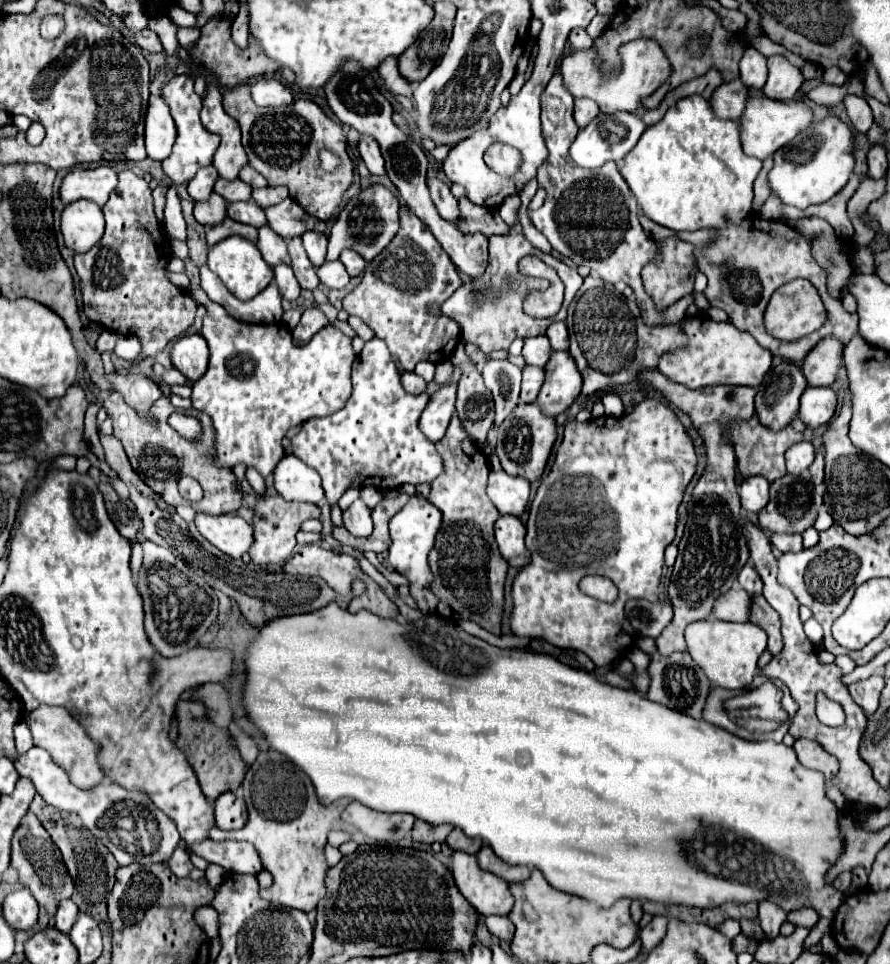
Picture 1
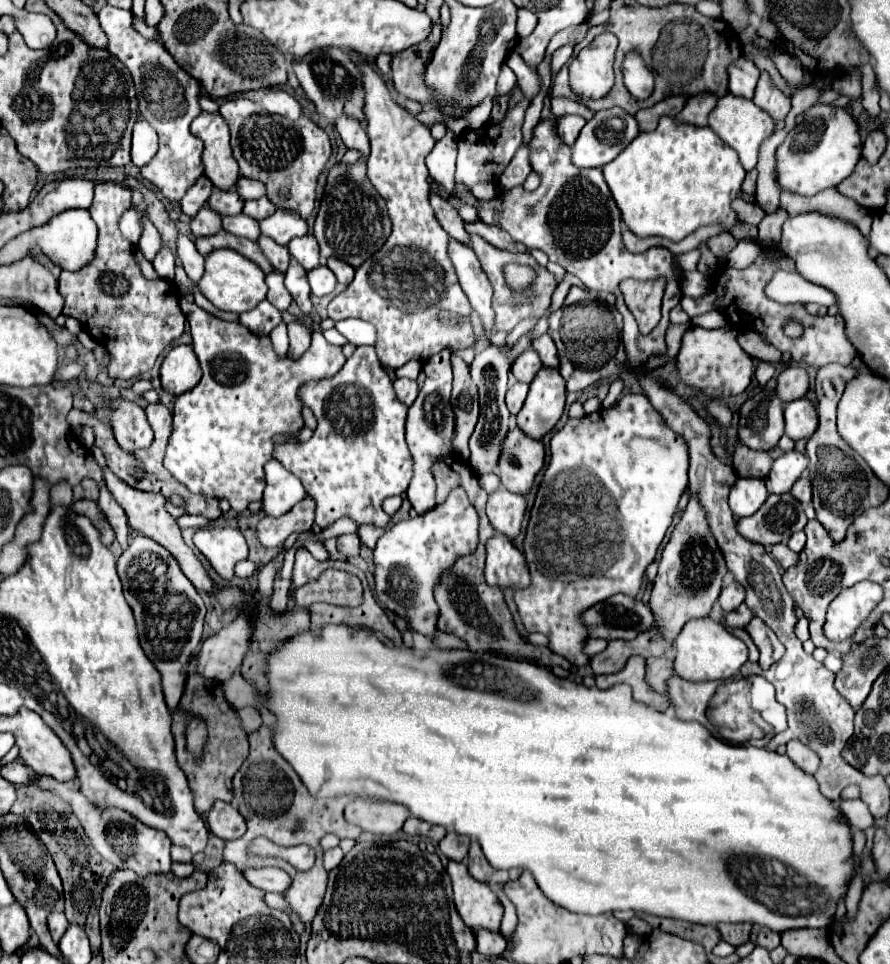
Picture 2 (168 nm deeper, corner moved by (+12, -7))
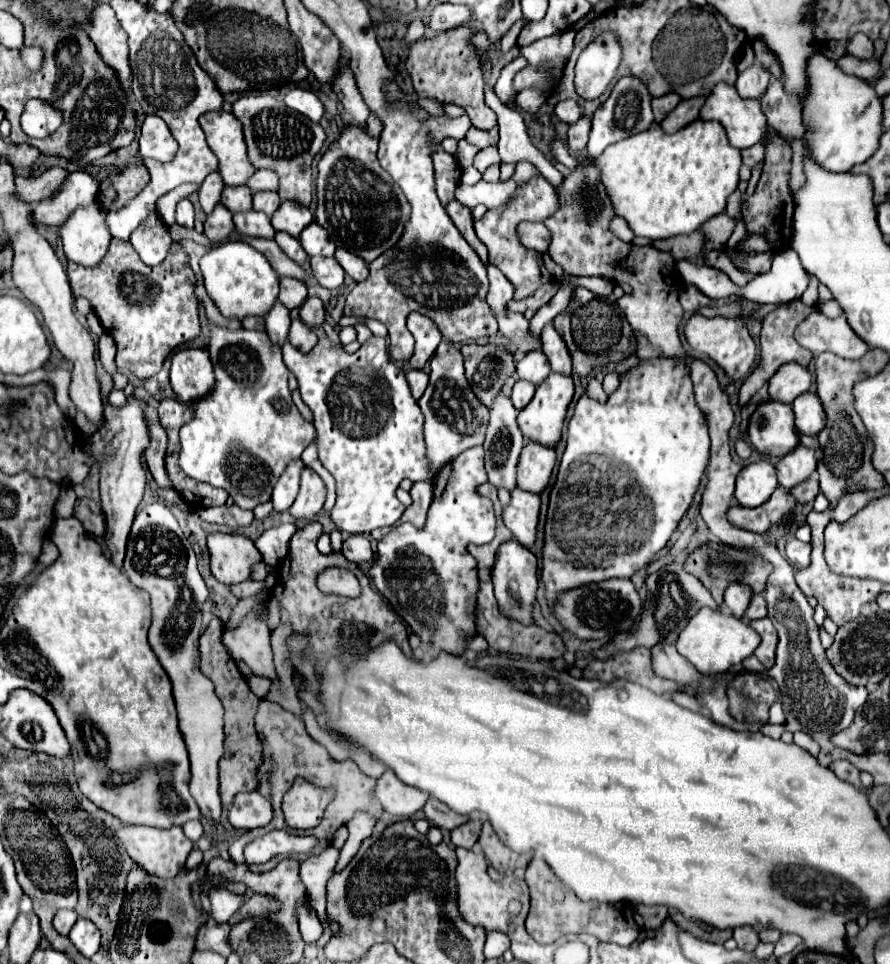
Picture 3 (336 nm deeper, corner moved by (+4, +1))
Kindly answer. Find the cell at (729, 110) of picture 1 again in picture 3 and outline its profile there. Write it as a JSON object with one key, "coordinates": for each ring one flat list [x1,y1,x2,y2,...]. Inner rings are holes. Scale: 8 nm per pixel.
{"coordinates":[[705,96,681,100,681,104,677,104,677,108,661,122,661,128,667,134,673,134,673,132,681,130,683,126,687,126,689,122,693,122,693,120,699,118,699,112,701,112,703,104,705,104]]}

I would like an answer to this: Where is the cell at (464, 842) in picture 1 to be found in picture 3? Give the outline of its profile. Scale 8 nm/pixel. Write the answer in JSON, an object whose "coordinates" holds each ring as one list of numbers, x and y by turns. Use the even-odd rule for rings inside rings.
{"coordinates":[[469,820,463,826,457,826,455,830,451,830,451,842,455,846,461,846,461,848,469,850,477,842,479,832,481,832,481,822,479,820]]}

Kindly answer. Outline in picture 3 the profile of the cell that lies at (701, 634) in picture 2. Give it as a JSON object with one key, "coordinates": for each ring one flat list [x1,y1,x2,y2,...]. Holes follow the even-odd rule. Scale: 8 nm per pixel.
{"coordinates":[[701,608,679,634,675,646,677,652,681,652,681,656,685,656,701,674,719,674,727,672,735,664,741,664,757,650,759,644,761,636,757,636,757,632,743,620,711,608]]}

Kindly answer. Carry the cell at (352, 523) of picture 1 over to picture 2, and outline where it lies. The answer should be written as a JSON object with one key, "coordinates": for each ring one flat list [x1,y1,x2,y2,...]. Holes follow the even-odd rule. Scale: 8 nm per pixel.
{"coordinates":[[345,534,345,536,339,536,336,544,338,551,343,554,343,556,347,556,347,558,359,556,360,554,361,542,357,534]]}

